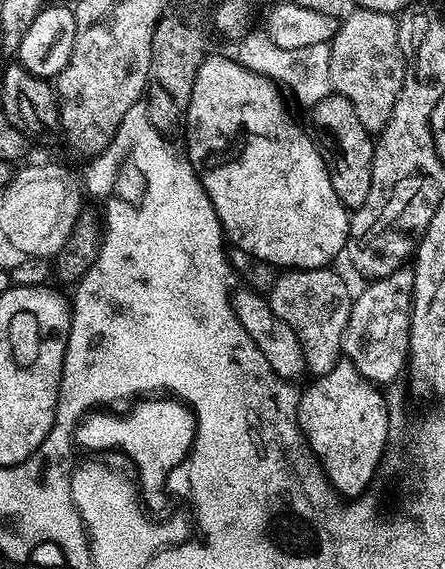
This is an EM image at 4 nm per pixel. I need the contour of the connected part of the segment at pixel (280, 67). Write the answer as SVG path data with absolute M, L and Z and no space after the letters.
M265 32L246 35L247 33L238 41L241 42L238 45L237 53L234 53L237 63L241 67L256 75L261 75L279 86L288 87L304 109L310 109L323 97L331 94L329 44L319 43L298 50L282 50L272 44L272 39Z

